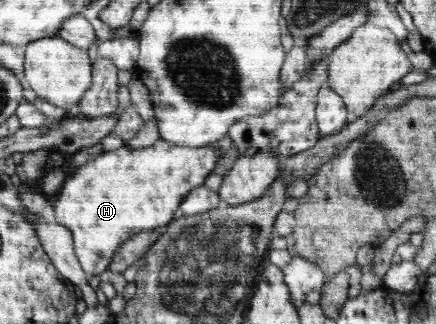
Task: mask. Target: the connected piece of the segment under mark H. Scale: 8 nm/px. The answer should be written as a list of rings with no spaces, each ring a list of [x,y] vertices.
[[[160,139],[146,148],[135,149],[123,145],[115,151],[102,152],[79,167],[73,177],[61,185],[57,200],[52,204],[52,211],[57,223],[73,232],[75,254],[85,274],[101,275],[105,269],[110,269],[114,253],[133,235],[141,231],[164,230],[176,219],[179,205],[187,193],[203,185],[205,177],[217,169],[219,156],[223,157],[223,153],[221,148],[215,149],[213,145],[187,147]]]

